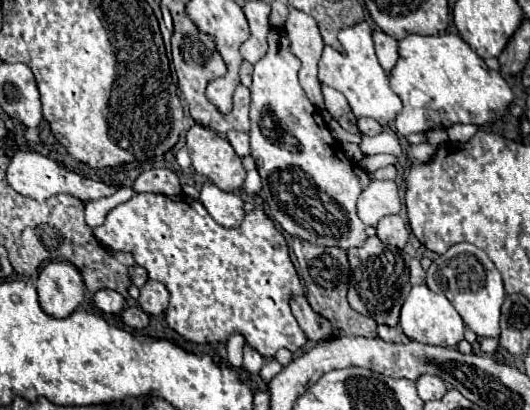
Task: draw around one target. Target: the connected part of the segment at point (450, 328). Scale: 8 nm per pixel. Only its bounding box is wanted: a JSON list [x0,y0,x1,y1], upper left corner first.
[399,284,465,348]

